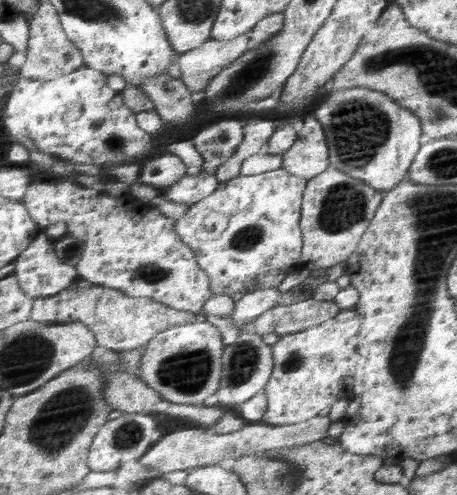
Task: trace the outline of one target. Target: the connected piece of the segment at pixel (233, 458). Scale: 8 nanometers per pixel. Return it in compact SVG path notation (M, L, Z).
M317 416L309 421L298 422L293 425L274 426L266 423L248 424L242 430L232 434L218 434L212 432L207 426L195 428L184 428L168 433L149 454L140 459L140 464L145 467L154 467L160 473L176 472L176 470L197 469L208 465L231 465L246 455L257 455L258 452L265 453L270 449L284 449L302 446L314 441L324 439L328 434L328 426L331 421L329 416Z

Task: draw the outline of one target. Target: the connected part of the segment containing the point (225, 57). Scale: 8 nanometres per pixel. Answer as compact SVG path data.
M250 33L232 40L212 39L201 48L184 53L180 59L182 80L200 95L219 74L250 52Z

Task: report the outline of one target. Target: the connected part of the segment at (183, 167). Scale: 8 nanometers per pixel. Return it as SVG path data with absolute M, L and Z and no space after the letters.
M168 153L162 157L153 157L143 163L142 183L152 185L166 191L172 187L188 172L188 165L182 159L182 155Z

